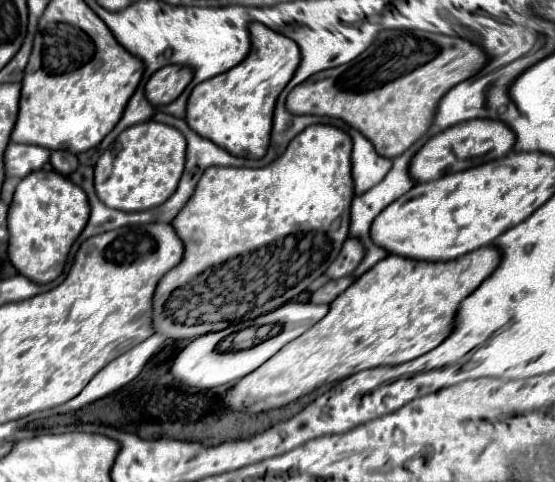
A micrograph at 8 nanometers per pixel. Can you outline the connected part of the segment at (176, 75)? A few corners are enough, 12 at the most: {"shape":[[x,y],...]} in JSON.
{"shape":[[182,65],[158,69],[144,93],[156,107],[172,103],[192,81]]}

